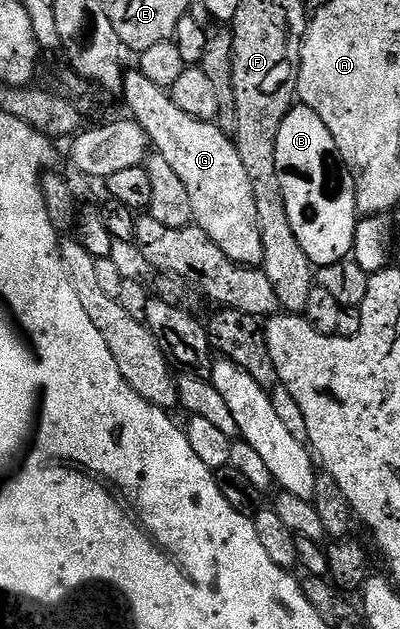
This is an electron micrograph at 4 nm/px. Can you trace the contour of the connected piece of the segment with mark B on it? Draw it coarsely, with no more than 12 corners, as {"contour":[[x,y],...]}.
{"contour":[[293,104],[278,187],[316,267],[345,260],[356,188],[334,135]]}

